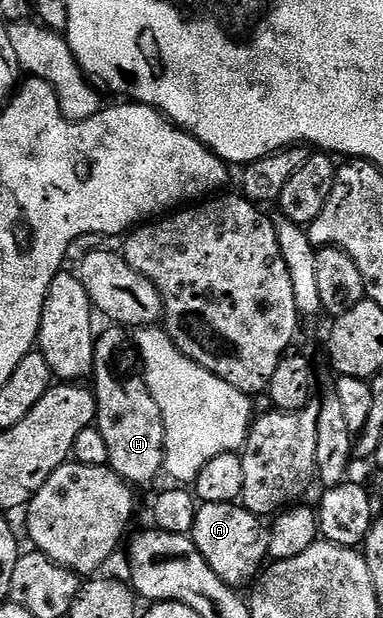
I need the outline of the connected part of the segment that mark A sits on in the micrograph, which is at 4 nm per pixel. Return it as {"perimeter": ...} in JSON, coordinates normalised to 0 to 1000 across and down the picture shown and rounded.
{"perimeter":[[[621,814],[520,819],[496,867],[535,908],[590,947],[632,950],[632,945],[653,937],[658,940],[681,926],[684,911],[689,905],[697,906],[705,892],[702,854],[681,843],[671,832],[648,828]]]}

